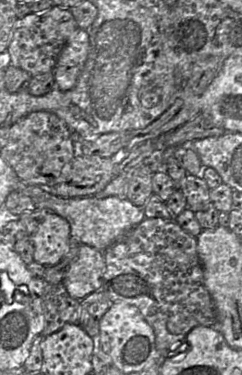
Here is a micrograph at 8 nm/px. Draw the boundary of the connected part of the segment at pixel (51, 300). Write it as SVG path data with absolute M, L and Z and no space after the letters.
M62 283L46 284L43 291L44 327L42 335L45 337L59 329L66 323L78 323L81 312L81 301L72 298Z

